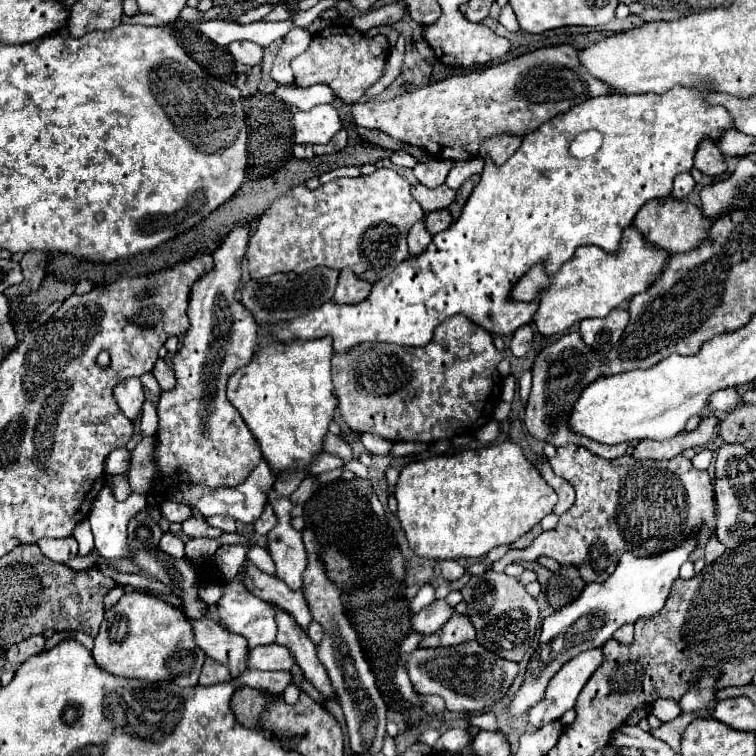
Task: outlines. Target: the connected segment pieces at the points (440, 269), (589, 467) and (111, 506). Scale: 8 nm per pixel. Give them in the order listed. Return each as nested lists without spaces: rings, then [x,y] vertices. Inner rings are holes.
[[[708,83],[698,87],[676,85],[664,95],[604,95],[586,99],[566,113],[556,115],[544,121],[534,133],[522,139],[522,145],[516,153],[504,163],[494,165],[490,159],[484,163],[482,179],[472,191],[468,203],[462,209],[462,215],[446,231],[432,237],[428,249],[418,255],[402,261],[390,277],[380,279],[372,285],[368,299],[356,305],[338,305],[326,303],[306,317],[294,321],[276,323],[270,331],[282,339],[318,339],[328,333],[334,337],[334,351],[346,353],[352,345],[366,341],[384,341],[406,347],[424,347],[428,345],[434,329],[452,315],[466,315],[470,321],[494,335],[514,333],[518,327],[532,321],[532,315],[538,307],[532,303],[510,301],[510,289],[514,283],[536,263],[546,261],[548,273],[556,273],[558,267],[568,261],[568,257],[580,245],[598,245],[606,253],[616,253],[622,241],[622,229],[630,227],[638,209],[652,201],[666,201],[672,195],[672,183],[678,173],[690,171],[694,153],[704,139],[718,139],[724,131],[734,127],[732,115],[722,105],[708,105],[706,95],[712,91]],[[596,129],[604,135],[604,143],[596,155],[586,159],[576,159],[570,155],[570,143],[582,131]]]
[[[564,445],[556,449],[550,467],[576,489],[576,501],[566,511],[556,529],[544,531],[528,549],[508,551],[492,565],[492,571],[504,571],[508,563],[536,561],[546,555],[560,565],[576,565],[586,583],[598,583],[610,577],[622,553],[632,551],[638,557],[664,553],[690,537],[690,531],[708,531],[716,527],[714,487],[706,471],[698,471],[692,463],[678,455],[670,461],[636,461],[630,453],[604,459],[580,445]]]
[[[106,483],[92,503],[88,515],[94,536],[94,548],[104,559],[126,559],[132,555],[128,545],[128,521],[146,505],[146,497],[128,497],[124,503],[112,499],[112,489]]]

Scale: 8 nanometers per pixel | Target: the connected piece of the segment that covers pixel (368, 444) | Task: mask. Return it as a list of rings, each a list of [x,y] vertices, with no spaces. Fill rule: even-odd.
[[[362,435],[362,443],[374,455],[388,455],[392,449],[390,441],[386,441],[382,437],[374,437],[374,435]]]

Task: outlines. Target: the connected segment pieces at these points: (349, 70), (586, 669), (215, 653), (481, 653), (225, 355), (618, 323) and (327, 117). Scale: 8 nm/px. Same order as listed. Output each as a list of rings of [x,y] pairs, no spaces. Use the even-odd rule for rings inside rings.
[[[330,25],[312,37],[310,47],[302,55],[292,59],[292,69],[296,75],[296,85],[310,87],[324,83],[332,89],[336,99],[354,105],[364,95],[364,91],[380,79],[386,57],[388,43],[384,35],[368,37],[350,25]]]
[[[590,649],[570,659],[548,683],[544,699],[530,709],[530,723],[542,727],[552,719],[560,719],[568,709],[574,709],[578,693],[590,675],[602,665],[602,651]]]
[[[190,619],[194,625],[194,639],[204,653],[226,665],[232,677],[238,677],[248,663],[248,643],[242,635],[230,633],[212,619]]]
[[[468,641],[444,649],[424,649],[418,647],[406,657],[398,653],[398,663],[402,663],[410,675],[414,689],[422,695],[438,695],[444,699],[448,711],[478,713],[488,711],[494,703],[506,697],[510,685],[518,675],[518,663],[496,657],[478,641]]]
[[[250,223],[234,225],[220,247],[212,253],[214,267],[190,289],[190,329],[182,337],[182,347],[172,359],[176,387],[172,391],[162,391],[156,407],[160,419],[156,431],[156,493],[164,493],[174,481],[186,479],[180,477],[182,471],[190,475],[192,483],[234,487],[240,485],[262,459],[258,441],[252,437],[252,431],[246,427],[234,405],[226,399],[226,383],[230,375],[252,359],[258,345],[258,325],[252,313],[248,313],[240,299],[236,299],[250,227]]]
[[[614,309],[602,319],[584,319],[580,323],[580,335],[584,343],[596,351],[610,351],[618,343],[628,323],[628,311]]]
[[[318,105],[310,111],[298,111],[294,115],[296,143],[328,143],[342,129],[338,111],[332,105]]]

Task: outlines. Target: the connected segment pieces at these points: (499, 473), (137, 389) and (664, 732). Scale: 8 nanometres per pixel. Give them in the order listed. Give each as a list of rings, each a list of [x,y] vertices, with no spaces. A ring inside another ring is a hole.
[[[504,439],[480,449],[466,449],[454,455],[430,457],[424,461],[412,461],[400,471],[396,483],[398,519],[410,543],[410,549],[426,559],[460,559],[460,557],[484,557],[494,547],[510,545],[518,537],[526,535],[538,525],[556,505],[554,489],[544,481],[542,473],[526,459],[522,447]]]
[[[126,379],[116,385],[114,397],[122,409],[122,413],[128,419],[136,419],[142,413],[142,403],[144,403],[144,387],[140,379]]]
[[[682,713],[682,715],[676,717],[674,721],[662,723],[662,727],[658,727],[658,729],[650,729],[650,735],[652,735],[654,739],[660,739],[660,741],[668,743],[676,753],[680,753],[682,733],[684,733],[684,729],[686,729],[692,721],[696,721],[696,719],[698,719],[698,717],[696,717],[694,713]]]

